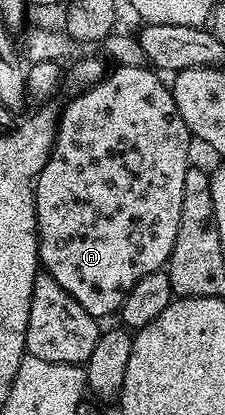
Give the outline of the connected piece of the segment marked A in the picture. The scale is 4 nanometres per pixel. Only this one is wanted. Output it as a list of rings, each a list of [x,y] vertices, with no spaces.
[[[115,65],[101,82],[91,86],[89,90],[75,93],[75,98],[60,110],[58,119],[58,135],[54,145],[50,147],[50,159],[44,164],[34,184],[34,207],[38,213],[38,261],[41,269],[68,292],[88,312],[92,318],[105,320],[109,314],[117,315],[121,311],[124,300],[132,288],[136,288],[136,280],[144,280],[152,272],[163,269],[170,261],[172,244],[176,244],[176,232],[180,228],[180,208],[184,204],[184,176],[192,169],[190,162],[190,129],[184,124],[180,112],[174,103],[174,96],[169,85],[166,86],[158,78],[153,69],[146,66]]]

